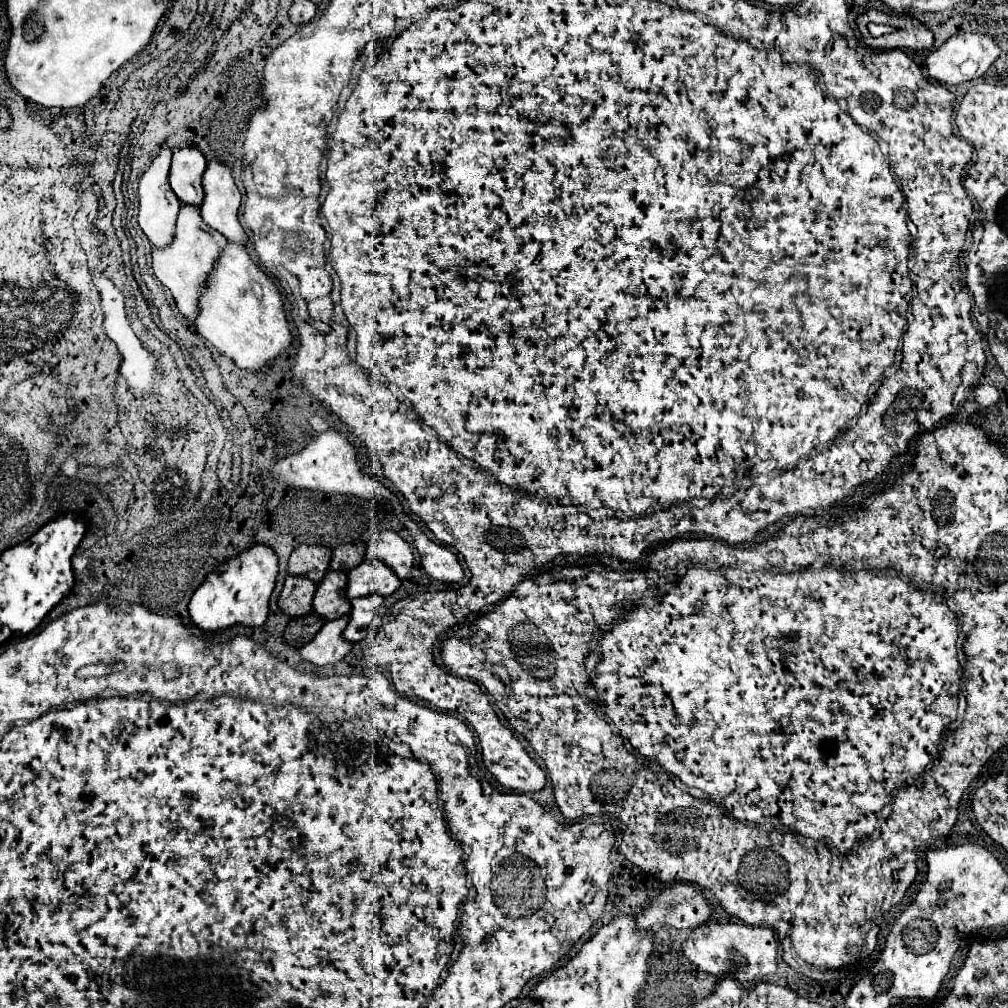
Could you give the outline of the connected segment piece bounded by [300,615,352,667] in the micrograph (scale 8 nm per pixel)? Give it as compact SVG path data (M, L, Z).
M348 615L328 621L318 631L318 635L300 649L300 657L318 667L334 665L334 663L342 661L348 655L348 651L352 649L352 643L344 641L344 637L342 637L346 623L348 623Z

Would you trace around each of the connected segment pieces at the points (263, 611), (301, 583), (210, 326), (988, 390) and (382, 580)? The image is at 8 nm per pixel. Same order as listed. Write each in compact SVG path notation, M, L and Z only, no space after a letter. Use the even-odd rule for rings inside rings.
M254 545L240 553L236 559L228 559L228 563L220 565L214 573L206 577L206 581L196 589L190 599L188 613L192 623L202 631L224 631L232 625L244 627L260 627L268 617L268 601L278 575L278 559L268 551L268 547Z
M288 575L286 583L284 583L284 589L280 593L282 611L288 617L308 615L312 611L314 591L316 591L316 585L310 579L300 579L300 577Z
M228 241L206 277L198 297L198 317L194 325L198 335L208 339L222 355L230 357L238 367L256 373L264 371L292 341L278 287L250 259L246 247L232 241Z
M982 383L982 385L978 385L974 389L974 399L982 407L996 407L998 405L998 399L1000 399L1000 393L998 393L996 387Z
M360 563L352 571L348 571L348 599L364 597L370 593L380 593L382 597L392 595L400 587L400 579L394 575L390 567L384 563Z

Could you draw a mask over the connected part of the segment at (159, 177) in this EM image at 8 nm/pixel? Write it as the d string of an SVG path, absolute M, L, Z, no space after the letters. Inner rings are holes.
M164 147L156 155L152 165L146 169L146 173L140 177L140 183L138 183L138 195L140 195L138 223L140 223L142 231L146 233L146 237L150 239L150 243L156 247L162 247L164 243L168 243L168 239L172 239L172 227L174 227L176 215L180 211L180 199L172 193L172 187L168 183L170 157L172 157L172 151L168 147Z

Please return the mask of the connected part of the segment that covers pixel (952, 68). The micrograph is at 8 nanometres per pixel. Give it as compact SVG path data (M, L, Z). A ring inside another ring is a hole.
M960 31L926 57L926 69L928 75L942 85L960 85L970 79L982 77L988 71L988 67L998 59L998 51L1000 49L992 41L992 37L982 33L972 33L972 31Z

